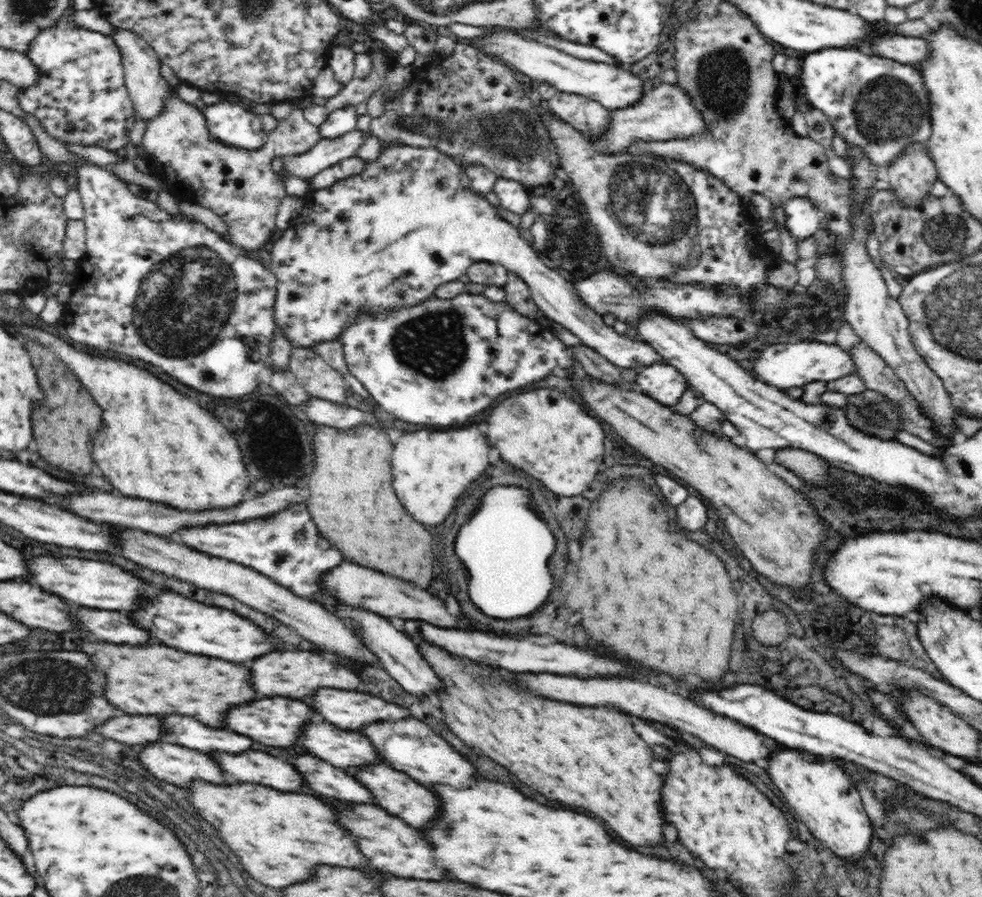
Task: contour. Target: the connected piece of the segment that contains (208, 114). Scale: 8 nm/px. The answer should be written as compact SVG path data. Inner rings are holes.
M229 100L208 105L203 112L207 131L216 141L248 152L265 144L267 132L263 129L260 115Z

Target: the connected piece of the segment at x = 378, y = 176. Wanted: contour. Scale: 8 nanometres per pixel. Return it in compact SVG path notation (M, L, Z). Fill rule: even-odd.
M382 141L382 154L378 156L378 160L372 163L366 163L366 168L362 174L354 174L354 176L346 177L344 180L339 180L331 184L328 188L319 190L311 190L304 197L304 207L296 219L293 219L292 224L285 230L284 234L276 240L272 249L265 254L264 259L268 267L276 275L277 278L277 293L275 296L274 320L278 326L278 330L283 334L294 346L313 348L318 342L330 342L330 340L338 340L340 335L350 324L356 322L360 312L367 314L382 314L382 312L392 312L392 310L402 310L406 306L413 306L424 302L426 298L432 297L434 291L447 283L458 281L461 276L467 274L468 267L471 264L486 261L505 266L509 272L518 274L520 279L528 286L531 292L531 298L539 307L539 310L552 321L560 323L564 328L567 328L572 334L582 339L584 345L598 351L604 359L608 359L617 367L623 368L643 368L653 365L654 363L664 363L662 358L648 343L638 340L631 333L628 335L619 335L614 331L613 327L608 326L602 320L602 315L594 312L581 298L574 289L574 284L570 280L566 280L562 274L552 268L548 268L542 257L536 251L531 243L526 241L518 229L510 222L500 218L497 213L497 208L489 204L488 201L481 195L477 195L471 188L462 186L460 182L460 172L462 168L451 157L438 151L436 148L421 148L412 147L410 145L400 145L387 143Z

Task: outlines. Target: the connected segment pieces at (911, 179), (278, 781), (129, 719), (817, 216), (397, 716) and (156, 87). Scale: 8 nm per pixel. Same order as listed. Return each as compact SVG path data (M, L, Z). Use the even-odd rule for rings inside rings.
M925 144L907 146L901 156L888 167L890 187L904 207L916 207L919 205L920 200L930 194L930 190L937 180L937 169Z
M250 749L242 754L210 752L210 756L222 768L226 780L232 782L252 782L262 784L282 792L298 792L301 775L288 762L263 751Z
M113 716L101 722L96 730L104 738L124 744L148 744L162 738L160 720L156 716Z
M806 197L788 199L783 210L787 217L785 228L798 241L814 236L825 224L825 216Z
M320 688L306 703L316 714L328 723L349 731L360 731L362 727L374 721L395 721L412 717L404 707L396 703L384 701L380 696L352 690L337 690L336 688Z
M115 28L111 37L114 39L114 43L118 45L118 49L120 49L125 85L133 102L134 116L137 119L146 121L154 118L154 116L158 116L162 112L166 96L170 96L170 94L178 93L179 97L188 104L194 104L200 98L202 92L198 88L194 90L188 87L179 89L179 86L173 87L168 84L164 77L160 75L161 60L154 52L154 49L139 34L130 30Z

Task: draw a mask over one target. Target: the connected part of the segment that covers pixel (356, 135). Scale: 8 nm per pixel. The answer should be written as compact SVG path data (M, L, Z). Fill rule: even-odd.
M358 129L344 134L336 139L320 140L309 152L292 156L284 163L286 176L296 176L309 180L322 170L338 164L346 158L356 156L357 150L372 133L363 133Z

